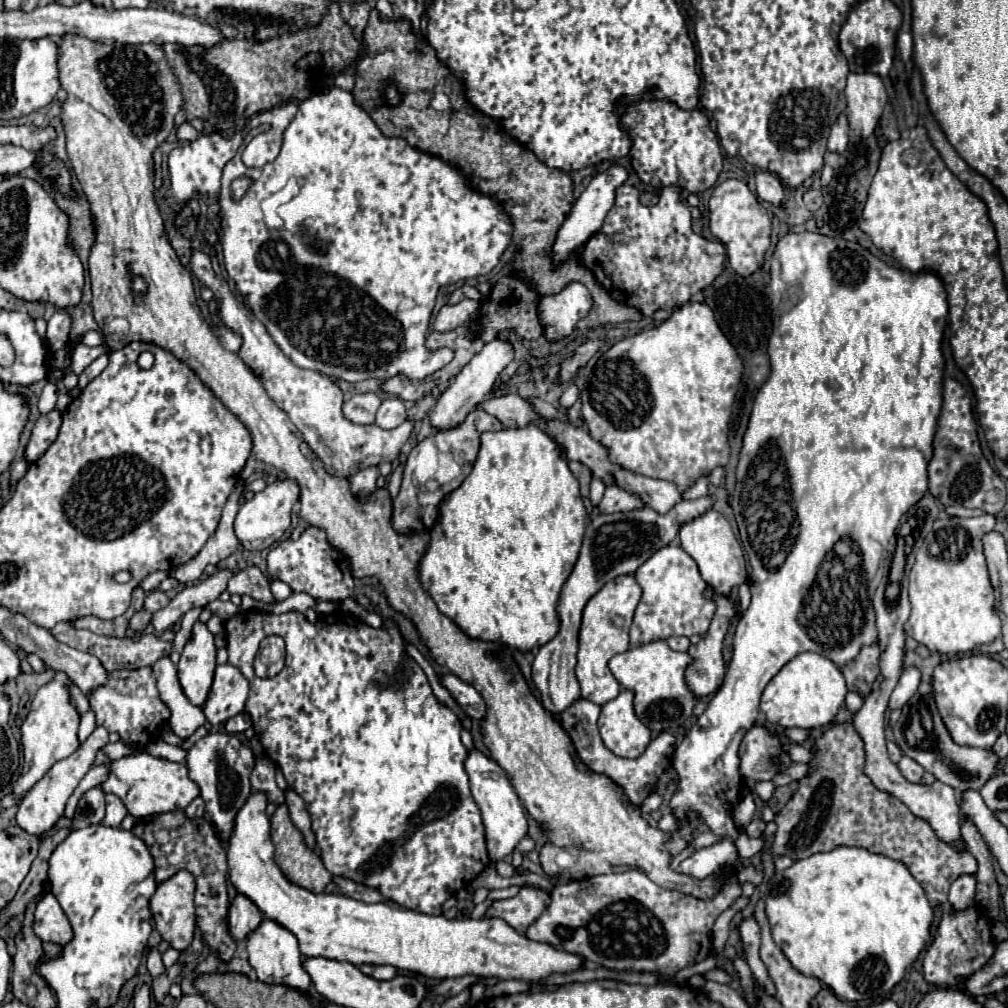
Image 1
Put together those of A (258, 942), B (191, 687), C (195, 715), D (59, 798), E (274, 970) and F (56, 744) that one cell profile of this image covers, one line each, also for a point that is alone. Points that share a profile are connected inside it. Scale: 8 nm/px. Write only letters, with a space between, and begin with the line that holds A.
A E
B
C
D
F

